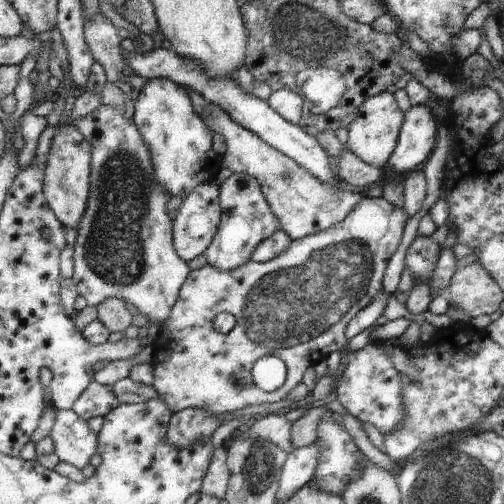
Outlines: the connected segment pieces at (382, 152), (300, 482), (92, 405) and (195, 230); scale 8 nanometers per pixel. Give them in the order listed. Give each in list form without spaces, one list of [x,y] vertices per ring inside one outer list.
[[[380,92],[372,98],[368,98],[360,106],[358,118],[348,127],[348,142],[346,142],[345,148],[368,165],[378,169],[386,168],[388,160],[396,148],[403,122],[404,112],[398,107],[394,95]]]
[[[312,443],[303,448],[293,449],[287,454],[286,463],[281,471],[278,482],[278,492],[276,492],[276,502],[286,500],[296,494],[300,488],[312,481],[312,476],[316,472],[316,462],[320,458],[320,448],[318,444]]]
[[[94,383],[73,410],[78,412],[84,420],[89,421],[98,416],[106,418],[120,406],[119,397],[116,396],[113,387],[108,384]]]
[[[214,181],[200,184],[200,188],[196,188],[178,210],[175,219],[175,246],[187,262],[200,258],[214,242],[223,218],[221,196],[222,189]]]

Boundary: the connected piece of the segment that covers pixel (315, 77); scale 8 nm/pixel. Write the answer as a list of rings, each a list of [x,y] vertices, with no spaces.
[[[316,65],[303,69],[296,74],[295,82],[301,91],[300,95],[310,106],[310,112],[316,115],[324,115],[336,107],[345,92],[345,79],[342,72],[329,65]]]

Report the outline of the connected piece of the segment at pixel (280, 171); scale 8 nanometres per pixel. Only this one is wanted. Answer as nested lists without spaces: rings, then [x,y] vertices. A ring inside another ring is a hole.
[[[206,102],[204,106],[204,122],[212,132],[221,134],[228,147],[227,153],[220,158],[220,164],[232,168],[234,172],[246,172],[258,178],[258,184],[272,208],[272,214],[280,220],[280,229],[292,240],[305,238],[310,234],[318,234],[322,230],[332,228],[348,216],[348,214],[363,200],[356,192],[330,188],[316,180],[310,172],[298,166],[292,158],[284,156],[261,140],[254,132],[236,124],[224,110],[216,104]]]

